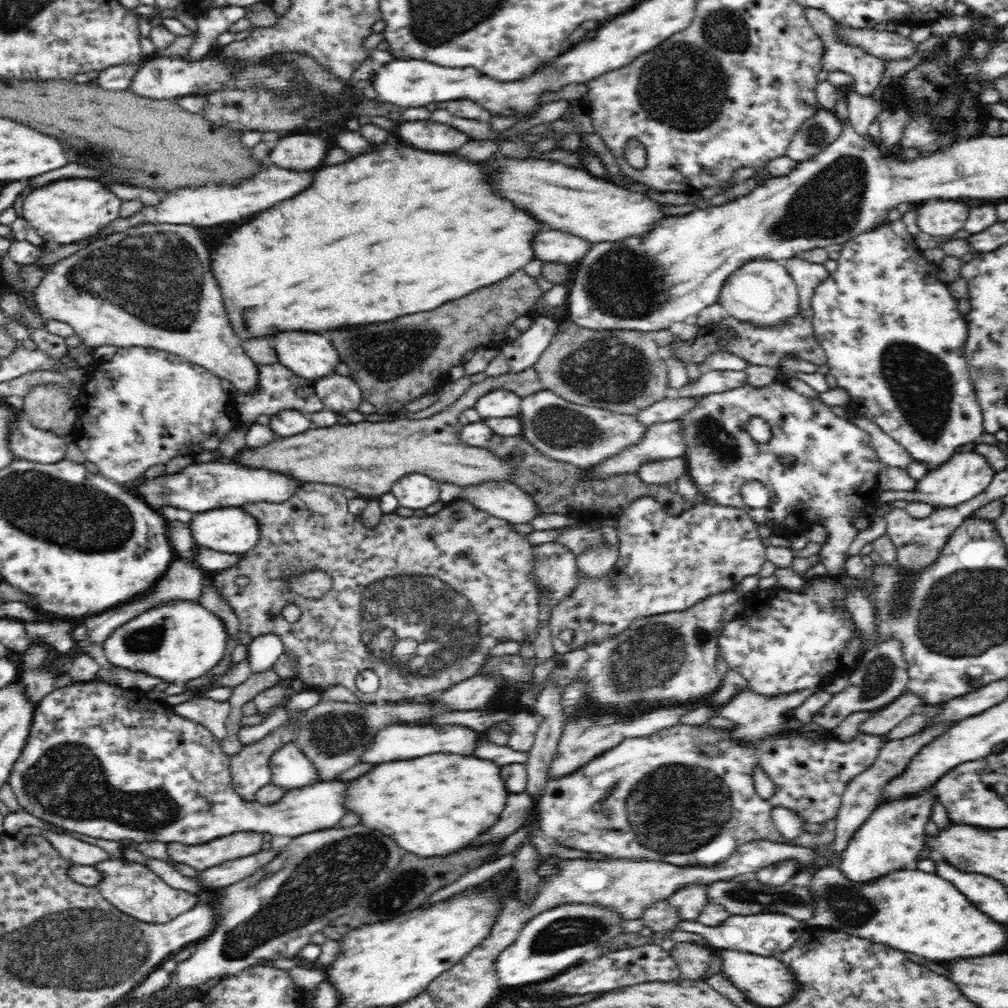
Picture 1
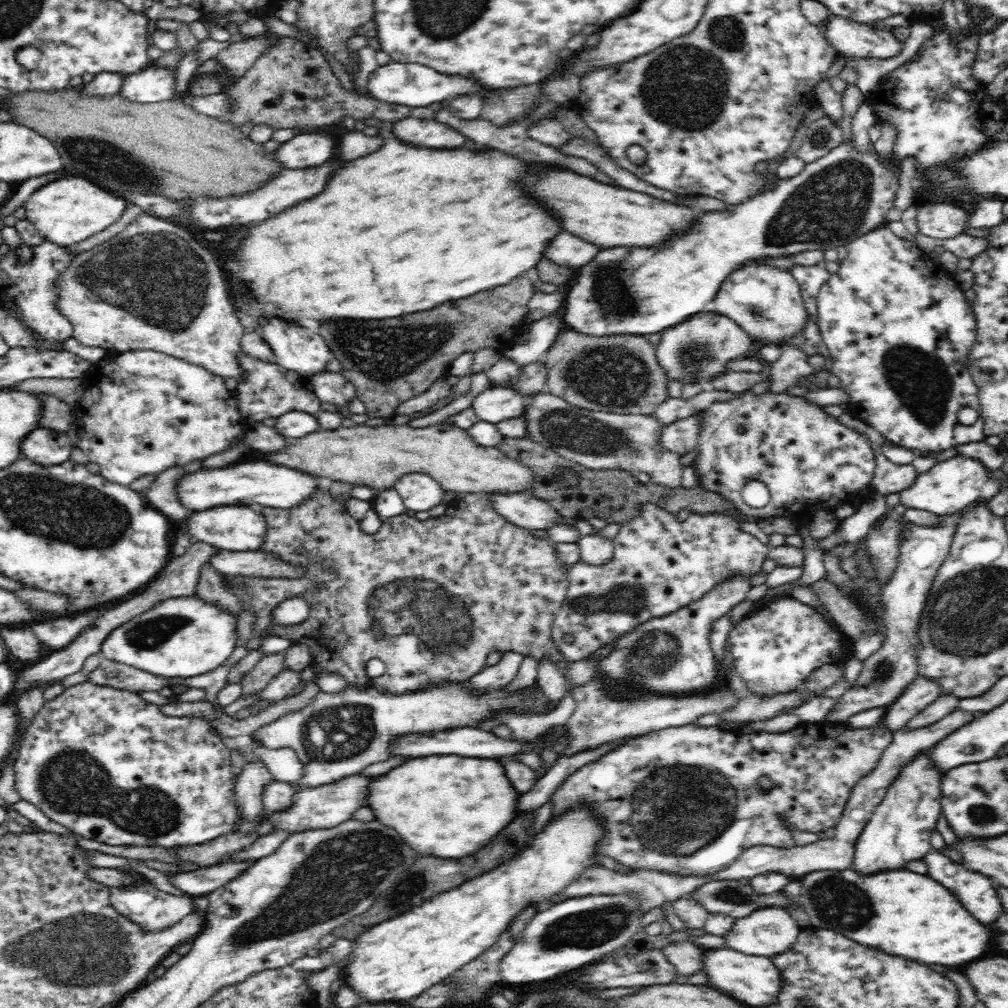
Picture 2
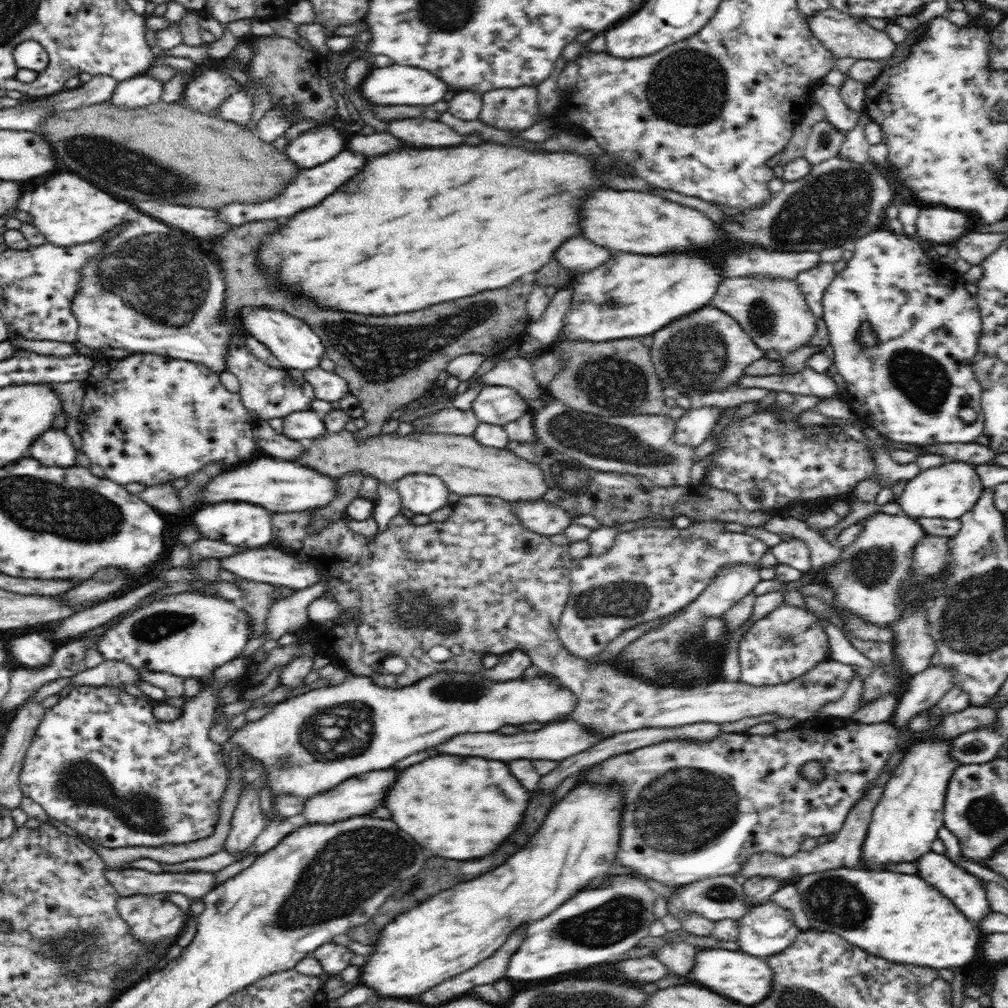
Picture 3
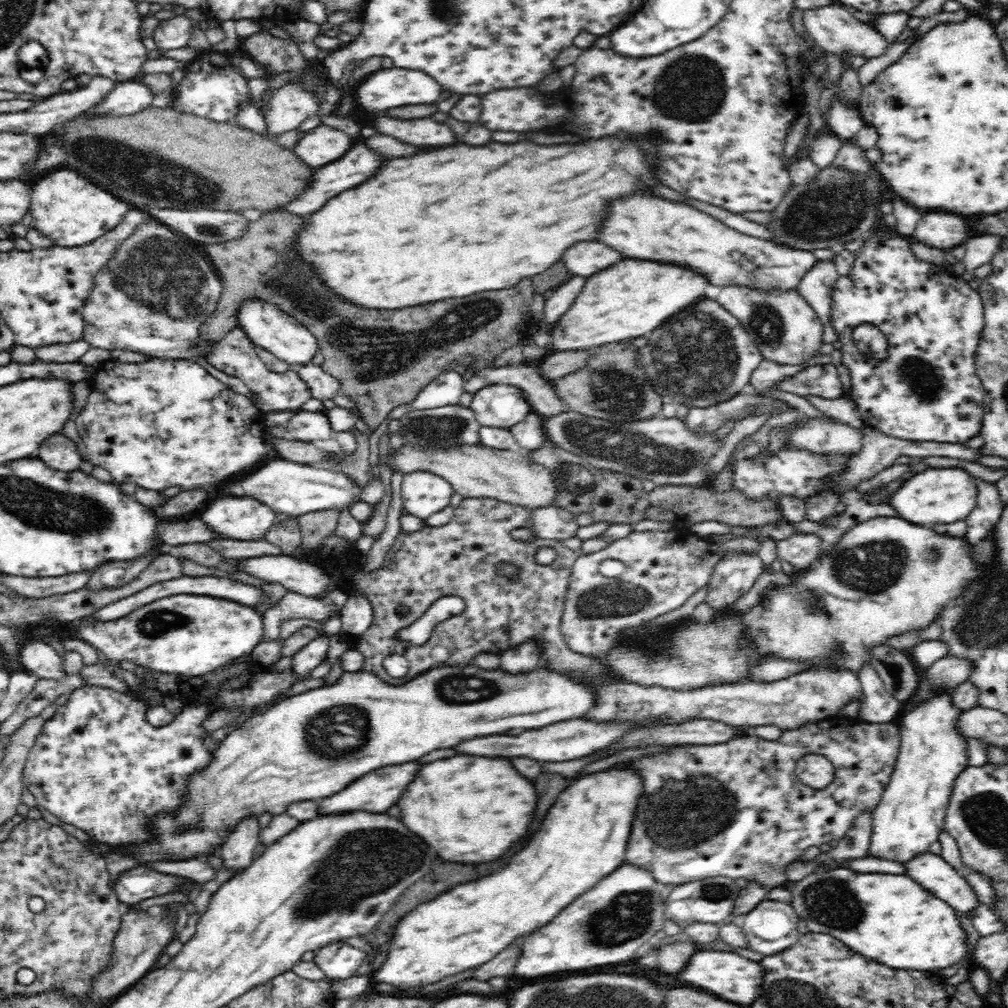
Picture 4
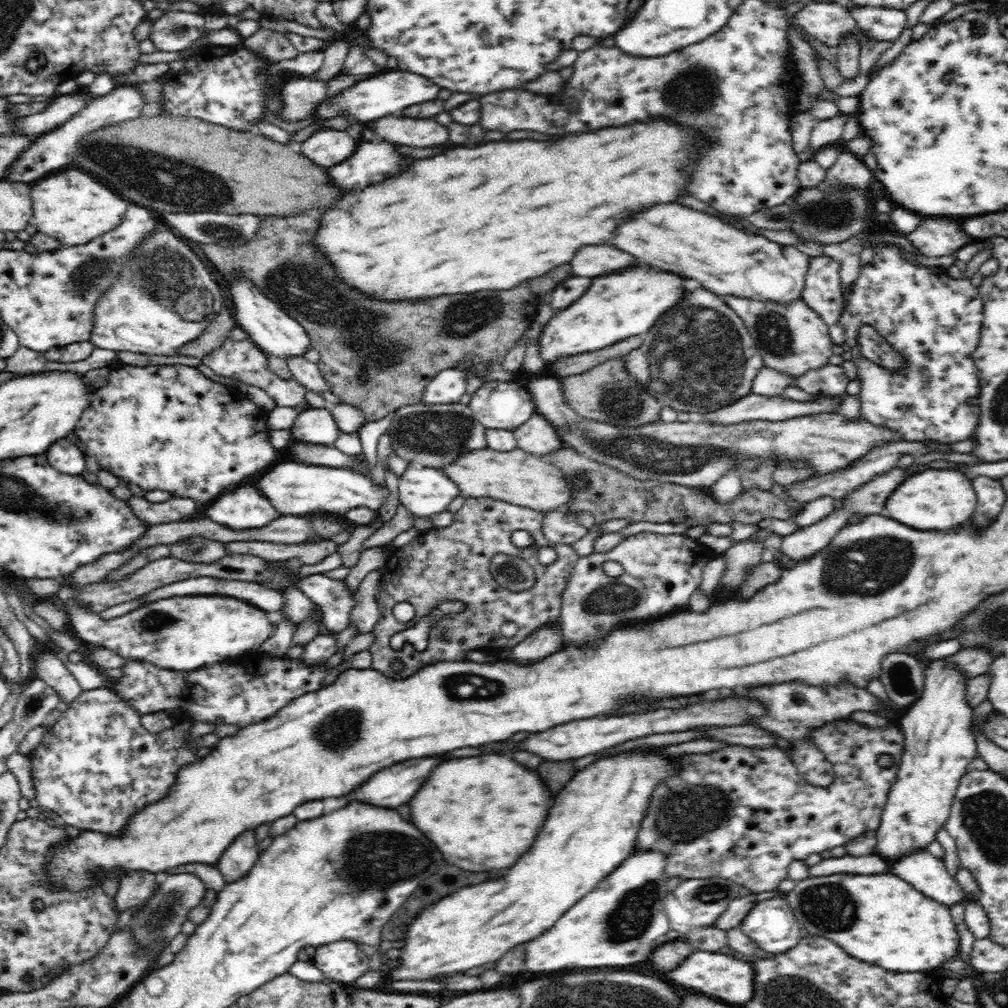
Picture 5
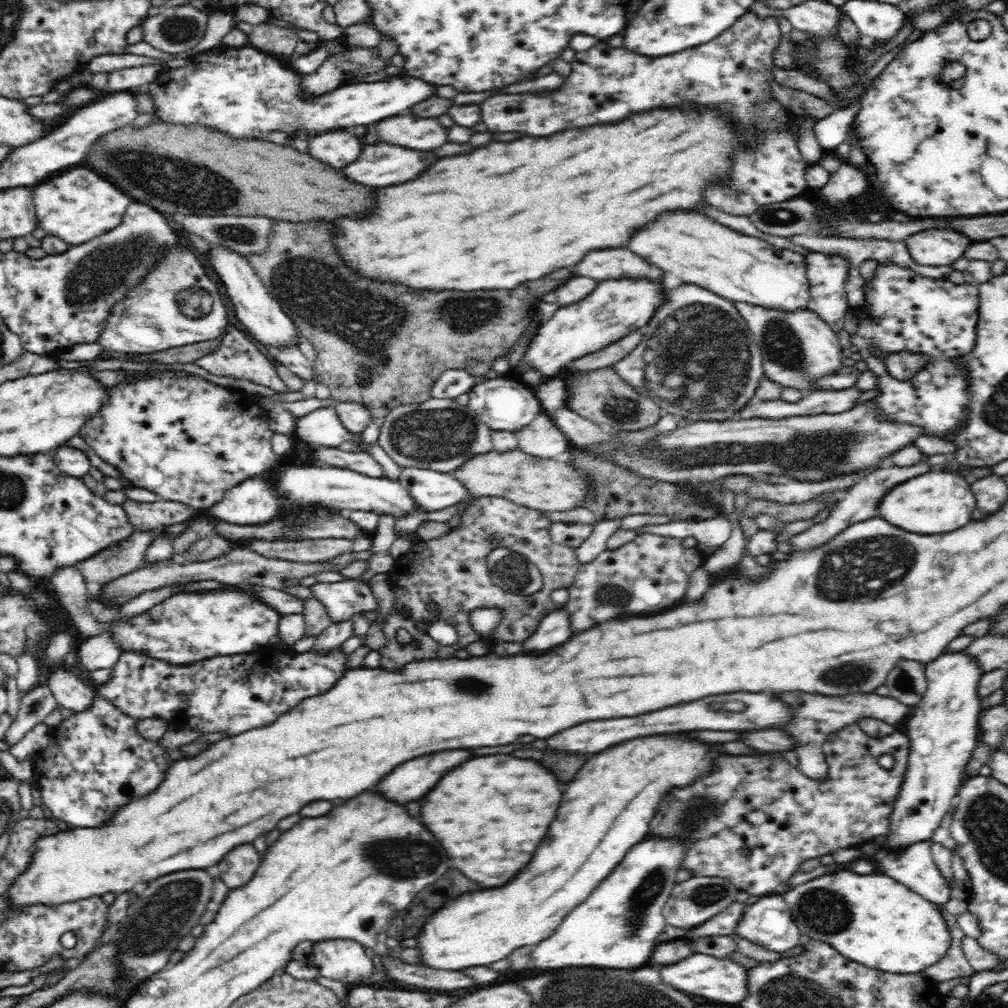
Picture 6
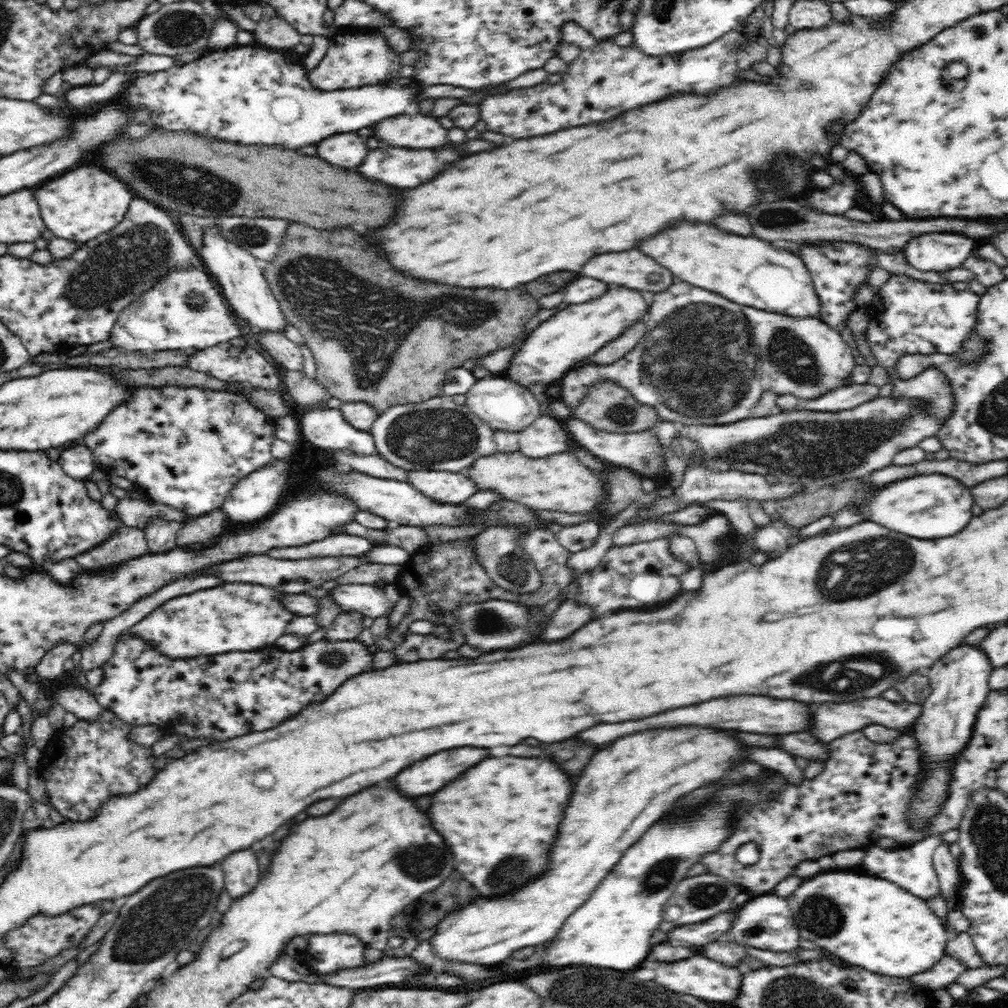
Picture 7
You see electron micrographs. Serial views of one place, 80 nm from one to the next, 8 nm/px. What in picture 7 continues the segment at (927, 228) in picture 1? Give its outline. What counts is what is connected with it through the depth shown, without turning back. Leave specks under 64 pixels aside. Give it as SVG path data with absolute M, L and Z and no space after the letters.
M924 233L910 239L903 253L908 265L927 272L946 272L963 266L978 241L960 233Z

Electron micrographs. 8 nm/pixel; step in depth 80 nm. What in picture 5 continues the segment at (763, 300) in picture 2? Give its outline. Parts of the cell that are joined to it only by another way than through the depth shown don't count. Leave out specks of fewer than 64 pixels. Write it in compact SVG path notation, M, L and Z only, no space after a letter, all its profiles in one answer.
M726 295L723 299L744 321L748 332L755 339L764 367L788 375L792 382L795 382L809 370L822 369L830 365L829 360L835 355L832 348L836 345L832 340L831 330L803 299L787 305L730 295Z

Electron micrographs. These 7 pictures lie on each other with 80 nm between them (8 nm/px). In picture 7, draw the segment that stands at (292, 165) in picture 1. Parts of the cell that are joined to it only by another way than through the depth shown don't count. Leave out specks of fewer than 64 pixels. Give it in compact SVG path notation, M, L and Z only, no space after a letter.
M338 134L326 138L318 144L318 156L328 160L330 164L338 164L344 168L354 168L360 162L364 162L364 156L368 154L366 144L358 134Z

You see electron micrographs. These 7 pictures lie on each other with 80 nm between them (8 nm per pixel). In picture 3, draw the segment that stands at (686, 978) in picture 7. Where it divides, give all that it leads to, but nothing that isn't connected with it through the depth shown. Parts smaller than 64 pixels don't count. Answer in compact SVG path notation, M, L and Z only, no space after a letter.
M722 948L699 950L692 968L692 978L712 992L736 1000L738 1004L759 1004L772 988L772 970L765 957Z

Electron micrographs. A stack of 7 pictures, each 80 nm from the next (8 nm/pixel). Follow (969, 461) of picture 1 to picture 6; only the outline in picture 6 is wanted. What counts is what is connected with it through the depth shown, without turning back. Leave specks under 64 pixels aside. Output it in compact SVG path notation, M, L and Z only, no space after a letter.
M934 471L915 476L894 486L885 494L878 500L876 517L905 532L921 536L950 534L954 530L960 530L972 520L972 512L976 508L971 484L960 475L950 472Z

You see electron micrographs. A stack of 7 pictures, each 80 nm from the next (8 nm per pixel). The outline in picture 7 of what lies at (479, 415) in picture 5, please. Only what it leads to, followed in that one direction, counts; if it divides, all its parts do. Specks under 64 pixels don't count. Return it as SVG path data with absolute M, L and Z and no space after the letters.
M489 375L484 379L476 380L472 388L466 392L465 397L465 406L470 412L476 414L477 418L482 419L495 432L520 433L541 416L541 406L538 400L530 394L530 390L502 375Z

